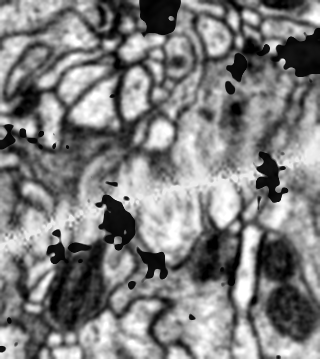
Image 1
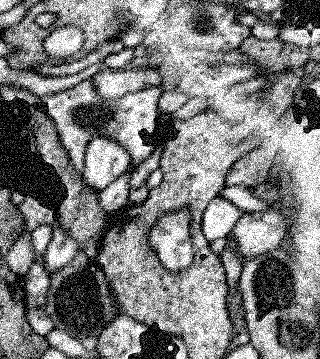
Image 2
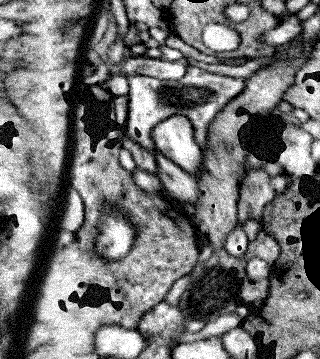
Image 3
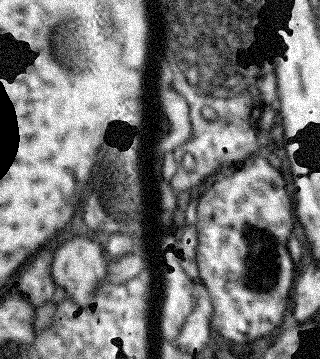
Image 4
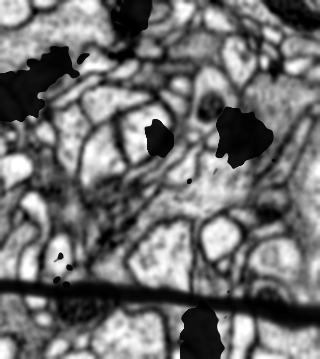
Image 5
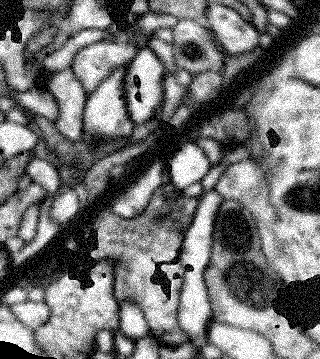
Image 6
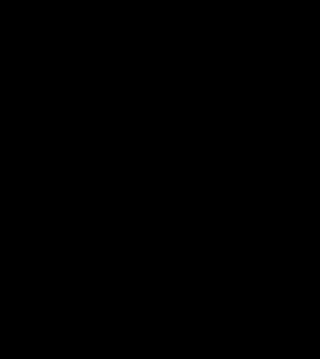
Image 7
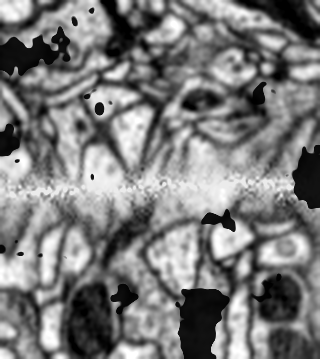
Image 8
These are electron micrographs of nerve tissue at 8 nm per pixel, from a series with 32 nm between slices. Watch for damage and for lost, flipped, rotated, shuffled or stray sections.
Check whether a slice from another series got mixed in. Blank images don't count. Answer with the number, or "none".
4

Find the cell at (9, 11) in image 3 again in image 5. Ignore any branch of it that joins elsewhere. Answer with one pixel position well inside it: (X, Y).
(290, 47)

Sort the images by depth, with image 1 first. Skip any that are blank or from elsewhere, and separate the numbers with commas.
1, 6, 5, 8, 2, 3

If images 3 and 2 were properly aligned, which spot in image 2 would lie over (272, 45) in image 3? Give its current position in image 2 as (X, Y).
(11, 58)

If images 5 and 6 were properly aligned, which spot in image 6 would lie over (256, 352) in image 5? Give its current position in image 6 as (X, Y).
(211, 320)

